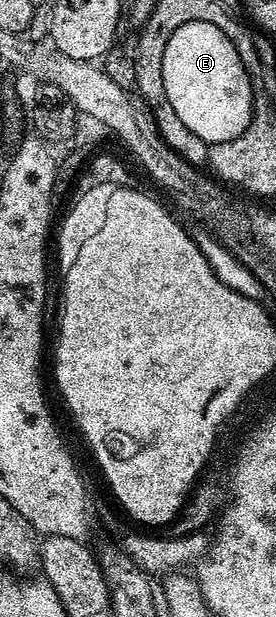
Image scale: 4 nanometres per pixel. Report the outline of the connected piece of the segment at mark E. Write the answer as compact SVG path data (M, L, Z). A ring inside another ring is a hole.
M185 22L163 51L163 88L175 116L208 144L235 140L253 115L253 85L235 52L235 44L206 22Z

